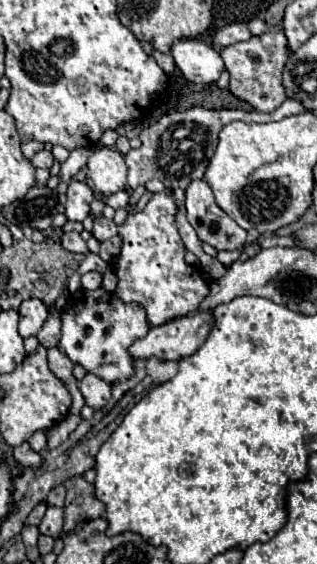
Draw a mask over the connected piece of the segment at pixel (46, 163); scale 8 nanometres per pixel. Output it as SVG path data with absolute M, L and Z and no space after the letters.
M42 149L40 153L36 153L36 155L32 157L32 163L34 163L36 167L40 167L40 169L50 169L52 163L54 163L54 157L52 157L50 151Z

